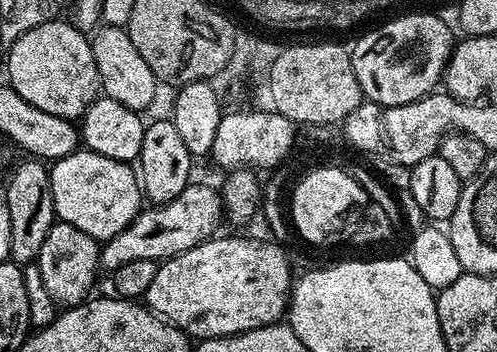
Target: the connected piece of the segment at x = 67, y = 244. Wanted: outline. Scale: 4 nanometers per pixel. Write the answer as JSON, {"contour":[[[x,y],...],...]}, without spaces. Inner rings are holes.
{"contour":[[[56,220],[45,235],[45,247],[41,247],[37,264],[41,271],[41,283],[45,283],[45,291],[49,291],[49,295],[55,300],[56,306],[74,307],[81,305],[88,300],[90,293],[87,292],[94,287],[95,276],[101,273],[101,245],[89,235],[85,235],[85,231],[77,231],[77,227]]]}

